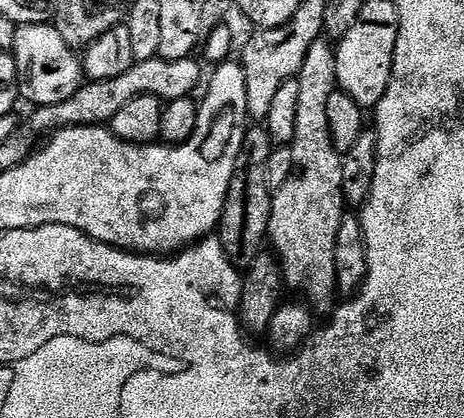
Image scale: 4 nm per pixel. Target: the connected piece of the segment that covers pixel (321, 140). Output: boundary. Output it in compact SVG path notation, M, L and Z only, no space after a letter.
M319 39L311 43L311 51L307 51L307 59L303 59L303 67L296 80L299 83L299 107L295 115L295 135L291 142L294 165L289 178L282 183L281 189L279 185L273 194L268 240L281 259L286 286L302 285L309 292L310 299L314 301L312 304L318 310L321 308L329 311L334 308L333 293L335 294L337 289L337 264L335 263L337 236L339 227L347 215L343 154L338 151L333 142L327 121L327 99L331 99L331 95L338 88L337 51L332 40Z

